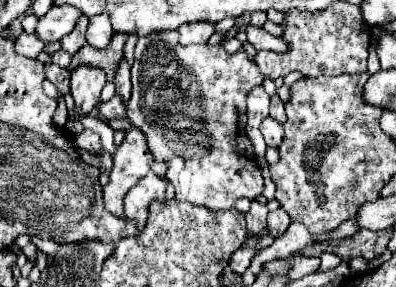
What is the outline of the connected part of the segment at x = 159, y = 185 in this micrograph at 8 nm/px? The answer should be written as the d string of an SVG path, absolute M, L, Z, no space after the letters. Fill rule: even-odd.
M149 172L125 196L125 216L137 224L137 232L143 232L153 200L165 200L165 182Z

